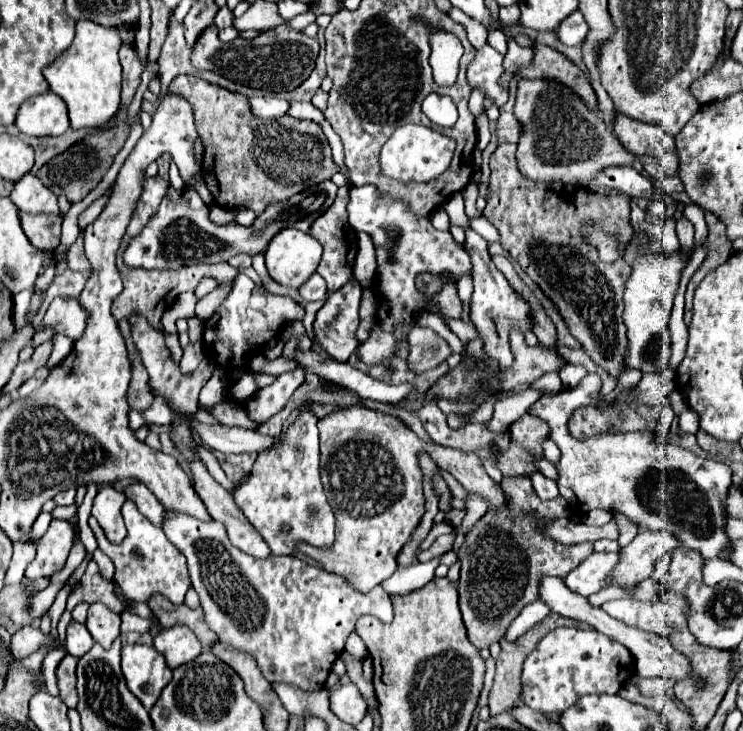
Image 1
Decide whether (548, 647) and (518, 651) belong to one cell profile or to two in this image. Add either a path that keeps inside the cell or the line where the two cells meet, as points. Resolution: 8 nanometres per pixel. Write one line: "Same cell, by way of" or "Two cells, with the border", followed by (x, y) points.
Two cells, with the border (523, 704), (521, 676), (523, 664), (527, 656), (550, 631), (560, 627), (574, 627)

